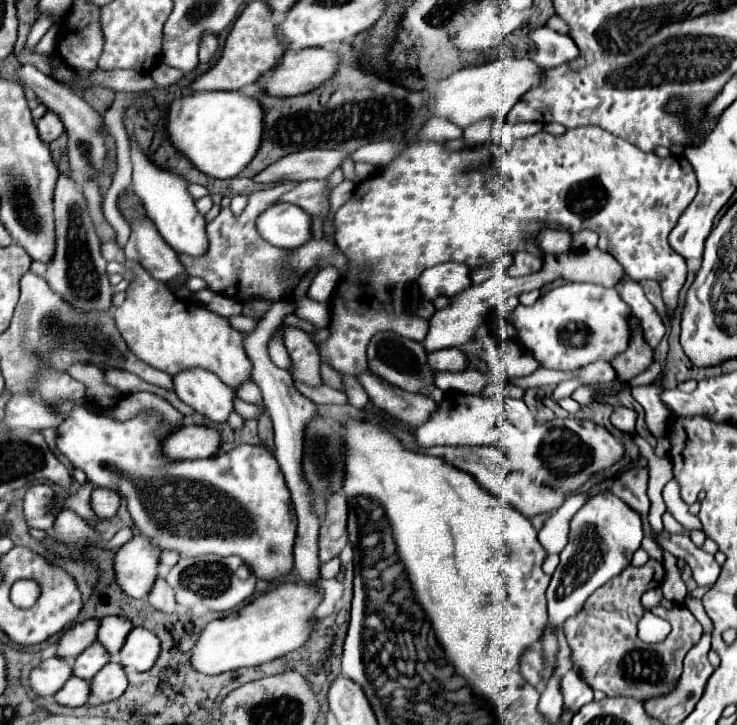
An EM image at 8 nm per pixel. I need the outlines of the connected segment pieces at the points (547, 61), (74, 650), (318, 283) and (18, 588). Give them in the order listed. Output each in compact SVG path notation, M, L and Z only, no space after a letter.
M538 28L530 32L530 40L534 50L532 60L542 68L556 68L580 56L580 50L572 42L572 38L562 36L552 28Z
M88 618L66 630L66 634L60 638L58 656L66 660L74 660L80 652L84 652L84 648L88 648L96 640L98 626L100 626L98 618Z
M326 267L313 278L306 295L313 300L329 303L336 292L338 283L337 270L334 267Z
M16 580L12 584L10 590L10 600L18 606L18 608L30 608L34 606L34 602L40 596L40 586L36 580Z

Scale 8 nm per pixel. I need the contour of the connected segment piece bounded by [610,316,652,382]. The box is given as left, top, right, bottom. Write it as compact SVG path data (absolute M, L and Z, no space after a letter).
M632 316L628 324L632 326L634 338L628 344L628 350L624 354L618 354L610 362L616 370L616 378L622 382L630 382L634 376L642 374L652 364L652 348L644 340L644 330L642 330L640 320Z

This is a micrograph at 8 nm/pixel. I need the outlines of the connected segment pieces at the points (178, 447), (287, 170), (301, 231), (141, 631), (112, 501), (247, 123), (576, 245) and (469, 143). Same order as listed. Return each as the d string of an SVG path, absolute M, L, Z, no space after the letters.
M182 426L172 432L164 442L164 452L172 460L194 460L212 458L218 454L222 444L220 434L206 426Z
M302 150L288 154L262 170L254 180L256 182L284 182L284 180L310 180L310 178L328 178L342 162L350 158L342 150Z
M278 202L256 222L260 236L278 248L298 248L312 238L312 218L294 204Z
M134 628L118 654L120 664L126 670L136 672L150 670L158 656L160 656L160 638L156 638L156 634L146 628Z
M94 488L92 496L90 496L92 512L94 512L98 518L112 518L112 516L118 512L120 502L122 502L122 498L120 498L116 492L104 490L104 488Z
M194 92L170 104L168 132L172 144L184 156L188 156L188 160L200 172L214 178L234 178L248 166L248 162L252 162L256 150L260 148L260 134L264 132L264 108L256 98L240 92Z
M580 230L580 232L574 232L572 234L572 246L570 250L578 249L580 252L584 250L592 250L596 248L596 242L598 242L599 236L596 236L593 231L590 230Z
M482 120L474 126L468 126L464 130L466 148L476 148L476 146L488 144L490 142L490 128L492 128L492 120Z

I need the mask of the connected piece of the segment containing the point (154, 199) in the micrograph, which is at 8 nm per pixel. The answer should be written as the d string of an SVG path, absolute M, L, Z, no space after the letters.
M130 138L130 154L132 154L132 168L134 168L134 172L132 172L132 190L142 200L150 220L156 224L162 238L180 254L202 256L206 252L206 248L208 248L206 222L204 222L204 216L198 214L184 178L178 176L176 172L170 172L170 170L164 170L164 168L156 166L140 150L140 146L138 146L138 142L134 138Z

